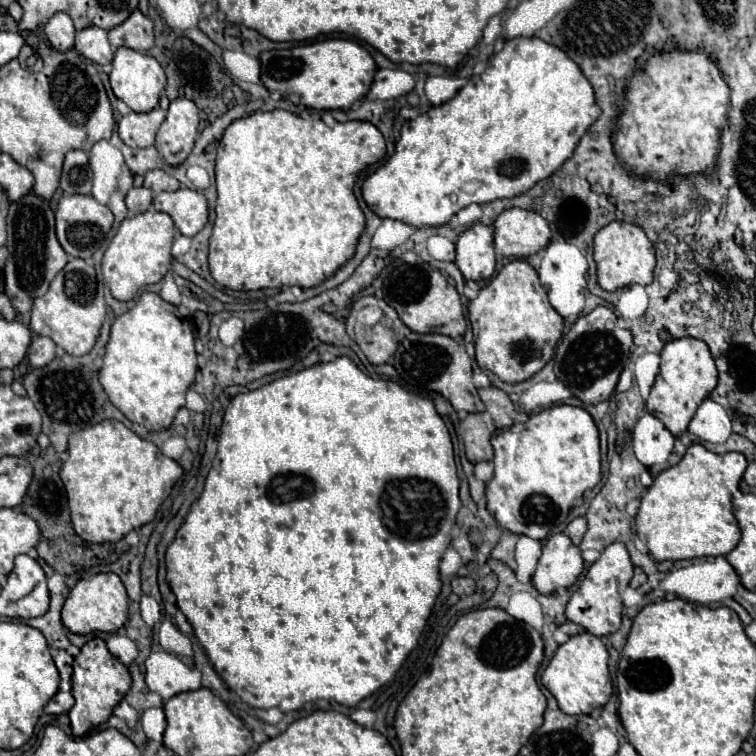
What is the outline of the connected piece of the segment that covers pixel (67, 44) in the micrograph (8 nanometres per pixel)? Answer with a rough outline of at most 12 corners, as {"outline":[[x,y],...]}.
{"outline":[[64,12],[44,26],[52,48],[66,52],[74,46],[74,24]]}

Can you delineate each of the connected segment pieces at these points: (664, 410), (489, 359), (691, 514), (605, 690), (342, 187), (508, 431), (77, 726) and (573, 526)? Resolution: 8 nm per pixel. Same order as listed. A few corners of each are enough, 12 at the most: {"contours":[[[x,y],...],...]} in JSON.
{"contours":[[[696,338],[664,344],[646,410],[674,436],[716,388]],[[526,260],[468,304],[475,361],[524,382],[564,320]],[[692,444],[636,514],[656,562],[740,542],[740,452]],[[590,632],[562,644],[540,682],[564,714],[612,696],[608,650]],[[274,108],[218,144],[210,272],[312,288],[366,226],[370,122]],[[578,406],[494,432],[488,510],[544,540],[600,482]],[[102,638],[74,658],[72,734],[104,724],[130,690]],[[574,518],[566,534],[580,544],[586,532],[586,518]]]}

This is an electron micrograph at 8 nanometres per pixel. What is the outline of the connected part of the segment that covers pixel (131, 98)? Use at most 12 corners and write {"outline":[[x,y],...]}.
{"outline":[[118,48],[108,74],[131,112],[158,106],[166,76],[156,58]]}

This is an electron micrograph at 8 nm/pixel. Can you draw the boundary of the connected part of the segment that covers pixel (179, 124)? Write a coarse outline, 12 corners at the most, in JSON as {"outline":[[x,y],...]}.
{"outline":[[176,98],[156,134],[156,148],[180,166],[194,148],[200,114]]}

